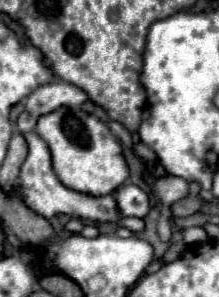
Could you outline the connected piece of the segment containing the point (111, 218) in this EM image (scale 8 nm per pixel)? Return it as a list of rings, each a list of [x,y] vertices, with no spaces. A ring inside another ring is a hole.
[[[24,132],[24,140],[26,140],[26,146],[28,146],[28,156],[26,156],[24,166],[20,168],[16,188],[22,188],[22,196],[26,196],[26,204],[30,204],[30,208],[34,208],[34,212],[38,212],[40,216],[46,216],[46,218],[50,218],[54,214],[70,214],[70,216],[76,216],[80,220],[116,222],[120,226],[126,226],[132,232],[144,230],[144,222],[140,218],[122,218],[118,214],[116,200],[112,196],[90,196],[90,194],[82,194],[82,192],[66,188],[58,180],[58,176],[54,174],[48,144],[36,132]]]

